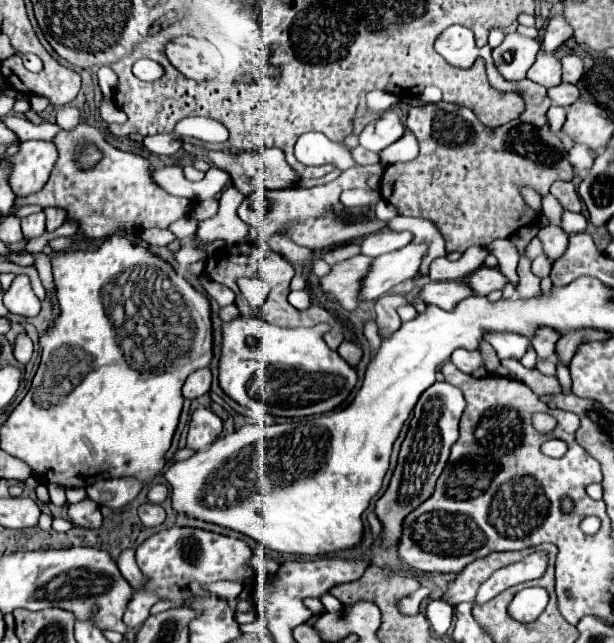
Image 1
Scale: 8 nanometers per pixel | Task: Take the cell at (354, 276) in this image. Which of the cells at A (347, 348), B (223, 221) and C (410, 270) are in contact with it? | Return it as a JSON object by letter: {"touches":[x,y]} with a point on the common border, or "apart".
{"A":"apart","B":"apart","C":{"touches":[361,282]}}

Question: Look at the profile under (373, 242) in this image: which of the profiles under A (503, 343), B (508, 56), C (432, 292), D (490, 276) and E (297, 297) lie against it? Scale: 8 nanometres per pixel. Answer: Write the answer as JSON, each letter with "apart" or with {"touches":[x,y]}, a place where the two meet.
{"A":"apart","B":"apart","C":"apart","D":"apart","E":"apart"}

